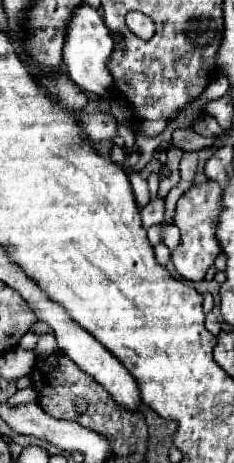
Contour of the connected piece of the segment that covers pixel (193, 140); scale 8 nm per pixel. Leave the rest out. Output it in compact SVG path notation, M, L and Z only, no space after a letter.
M184 128L184 130L174 130L172 144L184 152L196 152L196 150L204 150L204 148L214 148L216 140L214 138L202 138L194 130Z

